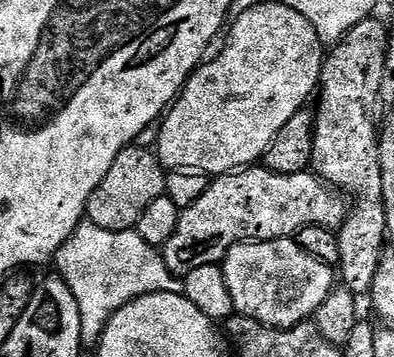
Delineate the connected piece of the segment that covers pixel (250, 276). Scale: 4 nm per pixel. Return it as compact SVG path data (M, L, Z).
M293 238L273 239L263 243L237 243L220 266L224 281L228 281L228 293L232 293L235 312L260 321L265 327L295 327L297 323L307 322L336 287L335 268L316 261L316 257L308 257L308 253L304 253L304 249L300 249Z

